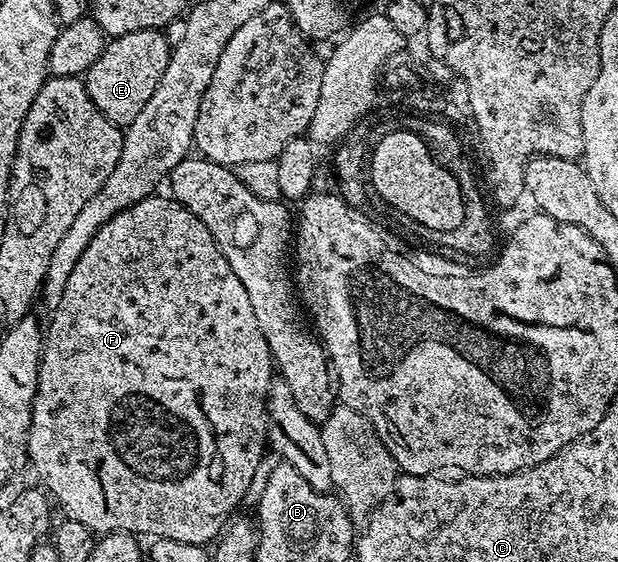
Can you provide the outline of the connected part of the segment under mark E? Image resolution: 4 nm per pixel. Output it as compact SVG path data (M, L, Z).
M155 29L117 36L88 72L91 98L114 123L135 123L147 114L148 108L157 100L172 67L170 43L162 35L165 34Z

